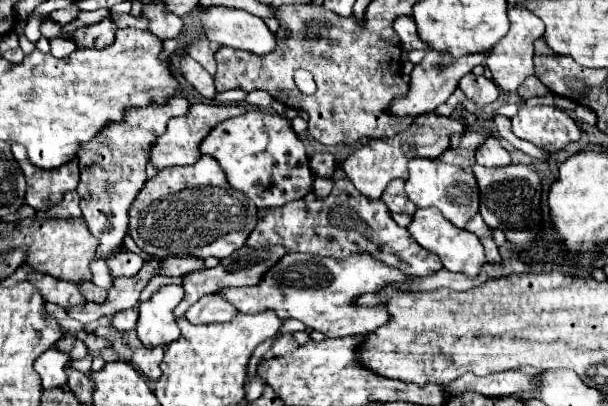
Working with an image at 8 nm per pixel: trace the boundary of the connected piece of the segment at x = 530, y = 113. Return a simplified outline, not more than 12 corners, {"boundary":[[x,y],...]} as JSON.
{"boundary":[[522,106],[512,130],[550,154],[582,136],[568,112]]}

